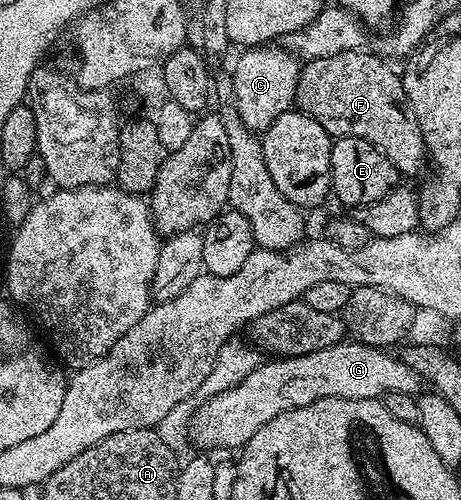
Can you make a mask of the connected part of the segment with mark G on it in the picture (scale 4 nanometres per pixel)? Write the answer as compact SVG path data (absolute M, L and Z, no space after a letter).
M342 340L336 346L322 348L318 352L310 352L306 356L293 358L273 357L261 361L256 370L250 372L245 379L226 391L218 392L203 399L200 407L195 407L191 415L190 442L201 446L201 451L233 450L239 451L262 428L262 424L270 424L274 416L282 416L282 412L290 412L294 408L302 408L306 404L314 404L323 398L349 398L350 400L366 400L367 398L383 399L390 392L406 392L415 395L421 389L422 379L418 377L399 357L392 358L387 349L367 346L355 340Z

